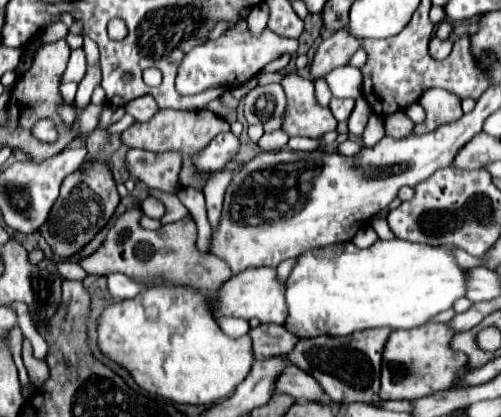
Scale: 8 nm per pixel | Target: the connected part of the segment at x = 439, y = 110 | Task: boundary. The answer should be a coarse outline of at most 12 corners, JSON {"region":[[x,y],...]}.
{"region":[[428,89],[418,103],[426,119],[412,135],[430,133],[462,117],[460,99]]}

